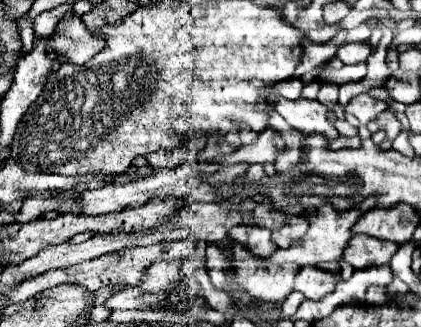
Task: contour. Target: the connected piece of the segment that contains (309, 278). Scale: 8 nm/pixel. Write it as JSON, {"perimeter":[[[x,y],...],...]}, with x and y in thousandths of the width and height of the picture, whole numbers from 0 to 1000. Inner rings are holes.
{"perimeter":[[[722,813],[703,838],[698,887],[717,893],[736,917],[760,917],[765,905],[793,893],[803,862],[808,862],[808,850],[803,850],[798,832],[765,826],[765,820],[751,820],[751,813]]]}

